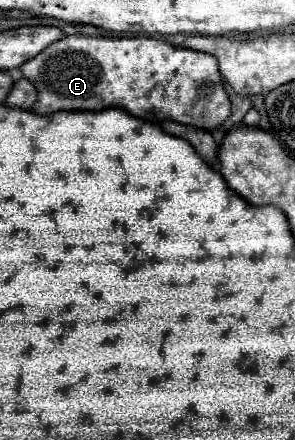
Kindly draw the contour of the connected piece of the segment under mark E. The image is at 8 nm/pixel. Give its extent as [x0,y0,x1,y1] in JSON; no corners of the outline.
[22,36,232,130]

